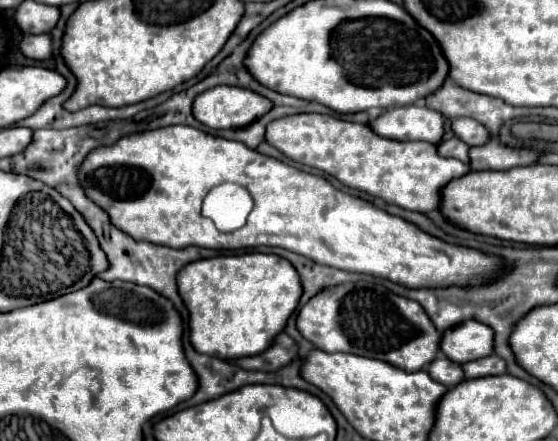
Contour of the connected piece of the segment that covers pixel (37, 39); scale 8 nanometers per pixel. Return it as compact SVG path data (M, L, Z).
M24 35L20 41L20 51L36 61L52 59L52 37L50 35Z

